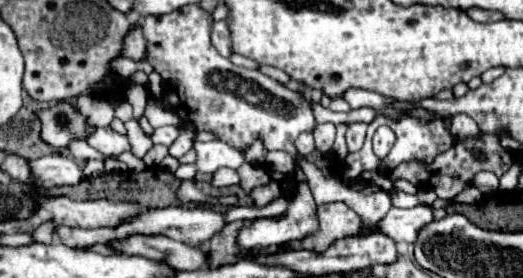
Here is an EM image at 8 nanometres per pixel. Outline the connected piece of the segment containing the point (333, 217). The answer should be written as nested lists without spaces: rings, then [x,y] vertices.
[[[342,202],[324,204],[318,208],[318,212],[320,212],[320,232],[316,232],[316,236],[310,236],[308,240],[302,240],[300,244],[288,244],[286,248],[294,248],[294,250],[306,248],[314,252],[324,252],[324,248],[328,248],[332,240],[360,232],[360,224],[362,224],[360,216]]]

